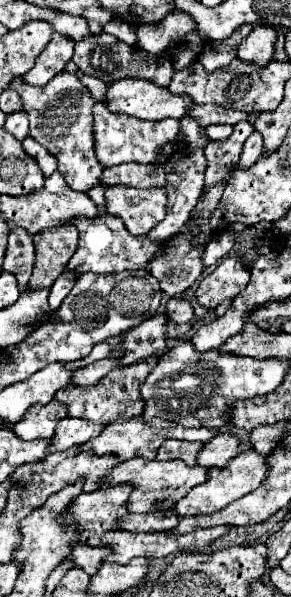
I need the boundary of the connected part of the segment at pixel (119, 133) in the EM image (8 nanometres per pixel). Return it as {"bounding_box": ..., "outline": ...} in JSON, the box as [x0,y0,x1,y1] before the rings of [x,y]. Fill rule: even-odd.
{"bounding_box":[92,103,180,167],"outline":[[[96,103],[92,107],[94,115],[94,151],[102,167],[114,167],[120,163],[154,163],[160,147],[168,141],[174,141],[180,133],[178,119],[160,119],[160,121],[142,121],[134,117],[120,117],[116,113],[108,113],[104,103]]]}

